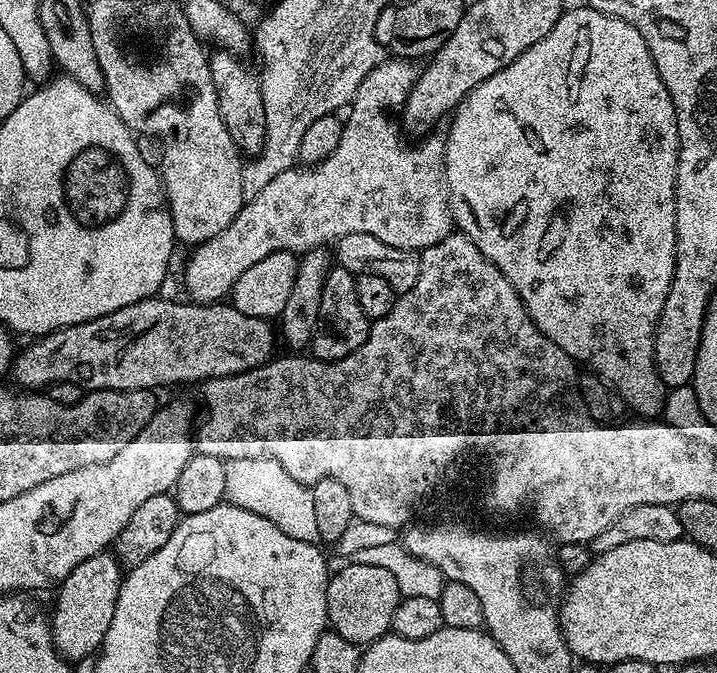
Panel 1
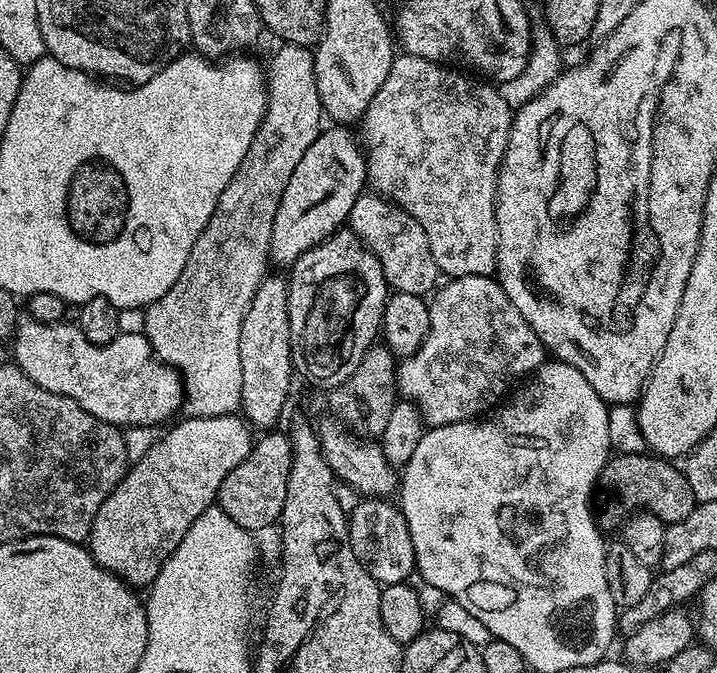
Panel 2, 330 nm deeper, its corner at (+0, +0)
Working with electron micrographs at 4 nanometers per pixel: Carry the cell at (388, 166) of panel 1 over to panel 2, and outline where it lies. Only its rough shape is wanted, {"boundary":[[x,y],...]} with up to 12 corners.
{"boundary":[[397,55],[358,128],[371,191],[448,278],[496,270],[499,87]]}

